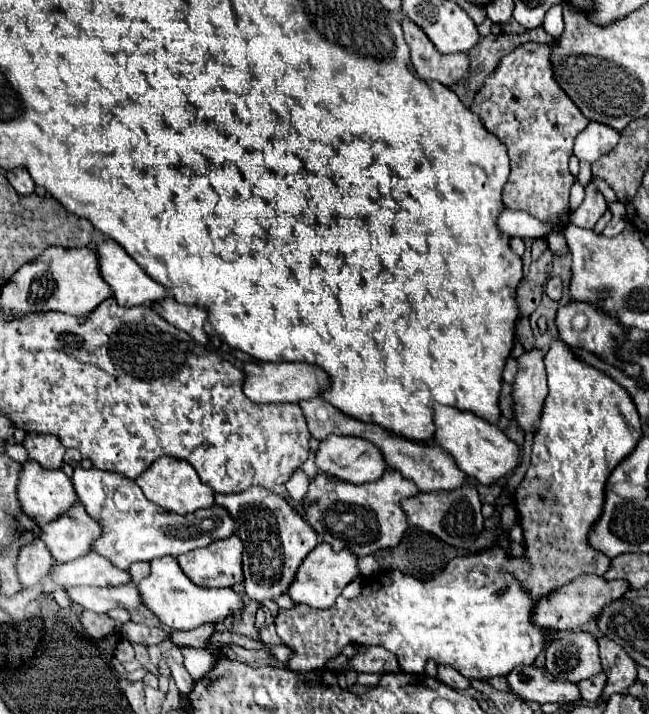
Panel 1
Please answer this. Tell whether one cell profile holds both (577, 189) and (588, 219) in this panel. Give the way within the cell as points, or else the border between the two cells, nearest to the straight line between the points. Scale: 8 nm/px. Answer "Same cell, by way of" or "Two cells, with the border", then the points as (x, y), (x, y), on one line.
Two cells, with the border (571, 211), (576, 210), (576, 208), (578, 208), (578, 206), (580, 206), (580, 204), (582, 204), (582, 202), (584, 201), (585, 185)

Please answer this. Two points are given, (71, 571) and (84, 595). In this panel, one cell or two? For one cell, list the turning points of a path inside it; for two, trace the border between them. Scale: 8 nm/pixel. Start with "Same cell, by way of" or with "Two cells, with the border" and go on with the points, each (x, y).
Two cells, with the border (66, 590), (67, 587), (76, 586), (106, 587), (126, 585), (131, 581)

